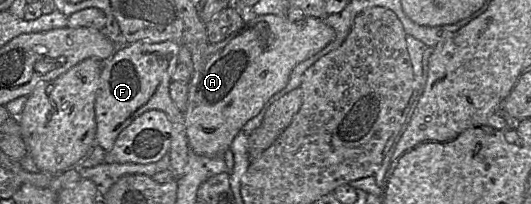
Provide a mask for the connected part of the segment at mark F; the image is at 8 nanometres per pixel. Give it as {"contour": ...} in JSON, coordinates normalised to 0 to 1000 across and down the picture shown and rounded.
{"contour":[[[256,201],[220,230],[215,265],[192,304],[188,412],[177,505],[179,701],[198,745],[211,730],[226,647],[256,574],[286,534],[307,544],[324,603],[324,686],[316,765],[318,828],[328,877],[345,858],[356,755],[347,549],[331,525],[318,461],[318,412],[335,314],[337,245],[339,216],[330,201]]]}

